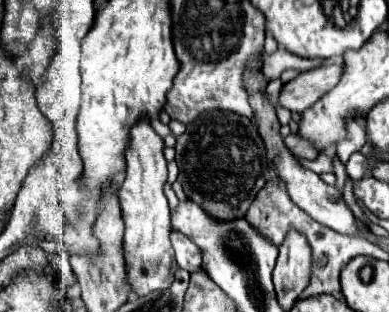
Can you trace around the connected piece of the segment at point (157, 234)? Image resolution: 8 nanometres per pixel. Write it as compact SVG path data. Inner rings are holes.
M148 118L136 122L130 130L130 140L126 148L126 178L118 190L122 220L124 220L124 262L126 262L126 282L132 288L132 294L146 296L152 290L166 290L174 282L174 250L170 246L170 208L164 196L164 182L168 178L166 158L164 158L164 140L154 132Z

